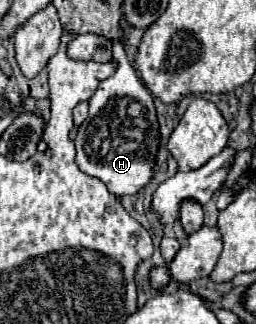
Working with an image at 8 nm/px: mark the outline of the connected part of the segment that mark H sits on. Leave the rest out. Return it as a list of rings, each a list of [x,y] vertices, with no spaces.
[[[114,43],[112,51],[114,51],[114,63],[118,67],[116,67],[114,75],[108,77],[106,81],[102,81],[100,87],[96,89],[96,93],[92,95],[90,113],[88,113],[86,121],[78,127],[78,135],[76,135],[74,143],[76,143],[76,163],[80,167],[80,171],[84,171],[90,177],[100,179],[108,187],[110,193],[114,193],[116,197],[122,197],[122,195],[138,193],[150,181],[160,139],[158,139],[158,121],[156,121],[152,95],[142,85],[136,71],[132,69],[132,65],[128,63],[124,47]]]

